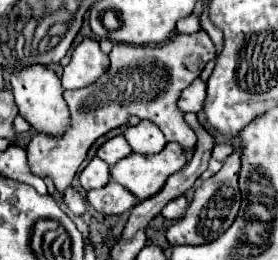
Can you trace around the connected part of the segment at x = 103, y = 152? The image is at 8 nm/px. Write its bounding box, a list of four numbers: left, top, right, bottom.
[96,134,132,166]

